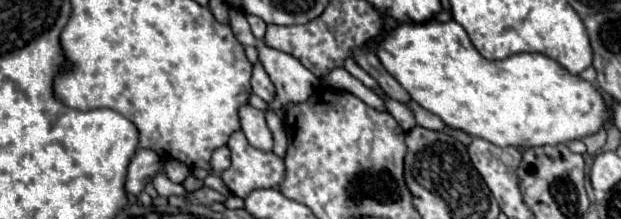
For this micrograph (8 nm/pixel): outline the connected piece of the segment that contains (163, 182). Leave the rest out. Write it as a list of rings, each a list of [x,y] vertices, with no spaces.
[[[158,173],[156,177],[154,177],[154,187],[156,187],[156,191],[162,195],[162,197],[170,197],[170,195],[180,195],[180,197],[186,197],[188,195],[188,191],[182,187],[182,185],[176,185],[176,183],[172,183],[166,175],[162,175],[162,173]]]

